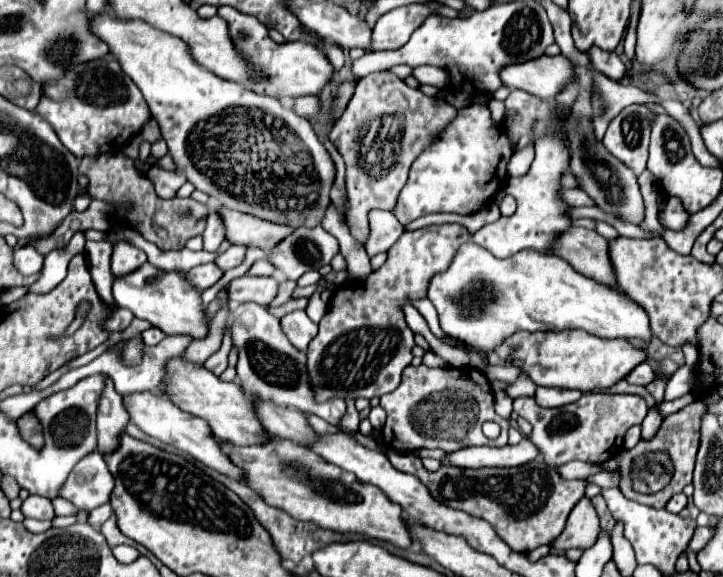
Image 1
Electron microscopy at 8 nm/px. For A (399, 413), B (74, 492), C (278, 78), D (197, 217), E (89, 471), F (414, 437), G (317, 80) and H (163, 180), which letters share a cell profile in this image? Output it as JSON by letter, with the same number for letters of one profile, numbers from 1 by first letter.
{"A":1,"B":2,"C":3,"D":4,"E":2,"F":1,"G":3,"H":5}

